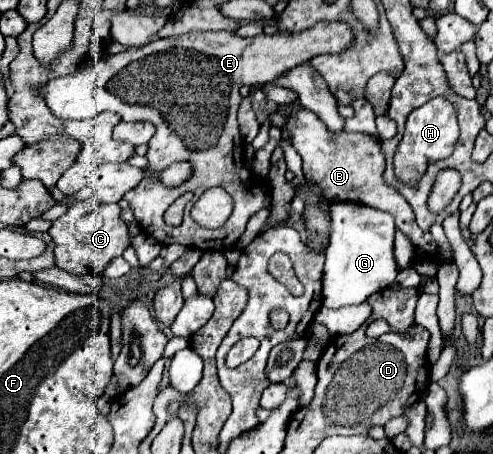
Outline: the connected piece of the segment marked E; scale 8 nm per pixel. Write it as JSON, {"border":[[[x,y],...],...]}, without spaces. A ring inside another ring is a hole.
{"border":[[[331,22],[331,24],[315,24],[313,28],[301,32],[301,34],[277,34],[277,36],[267,36],[267,34],[257,34],[253,38],[239,38],[233,32],[187,32],[181,36],[173,38],[159,38],[153,44],[147,44],[145,48],[127,48],[119,54],[107,56],[105,60],[99,60],[91,66],[85,66],[77,74],[65,76],[65,78],[55,78],[49,80],[47,86],[43,88],[45,102],[49,110],[57,118],[69,118],[69,120],[81,120],[81,118],[93,118],[101,114],[101,110],[113,110],[121,116],[121,120],[149,120],[157,130],[153,138],[149,140],[147,148],[147,166],[143,168],[147,176],[135,186],[133,190],[127,192],[125,200],[131,204],[135,220],[141,224],[145,234],[153,236],[161,244],[183,244],[189,248],[199,248],[199,250],[229,250],[239,236],[245,232],[247,220],[261,208],[269,204],[269,190],[267,186],[245,168],[243,162],[243,152],[245,152],[245,140],[241,138],[239,124],[237,124],[237,110],[241,104],[239,88],[243,84],[263,84],[263,82],[273,82],[281,74],[289,72],[291,68],[307,62],[309,58],[317,54],[335,54],[345,50],[351,44],[351,30],[347,24],[341,22]],[[177,162],[187,162],[191,164],[191,178],[185,180],[181,186],[169,188],[159,180],[159,174],[169,168],[171,164]],[[221,186],[229,196],[233,198],[235,206],[229,216],[229,220],[217,228],[209,230],[199,226],[189,212],[185,212],[185,224],[183,228],[173,228],[163,222],[163,212],[185,192],[193,192],[197,200],[205,190]]]}

